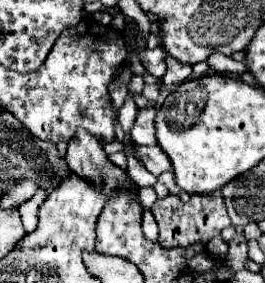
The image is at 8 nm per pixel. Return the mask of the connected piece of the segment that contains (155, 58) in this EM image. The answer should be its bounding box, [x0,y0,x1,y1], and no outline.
[139,47,167,77]

